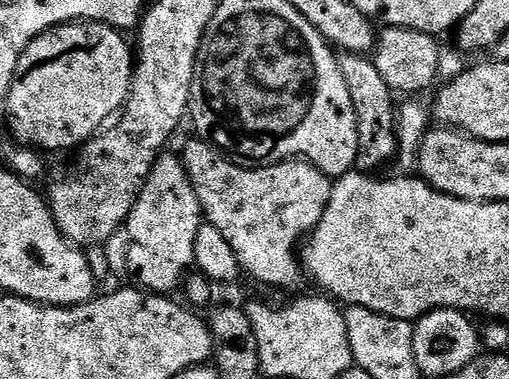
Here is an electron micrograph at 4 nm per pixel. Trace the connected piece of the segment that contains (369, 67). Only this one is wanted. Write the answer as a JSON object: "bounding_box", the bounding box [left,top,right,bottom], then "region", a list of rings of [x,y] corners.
{"bounding_box":[339,51,400,172],"region":[[[345,51],[339,56],[342,69],[342,81],[346,81],[346,89],[350,89],[350,101],[354,101],[356,124],[358,125],[358,157],[357,164],[365,172],[375,172],[375,167],[397,158],[400,149],[400,132],[398,130],[398,103],[395,103],[394,92],[388,87],[371,58],[355,55]]]}

